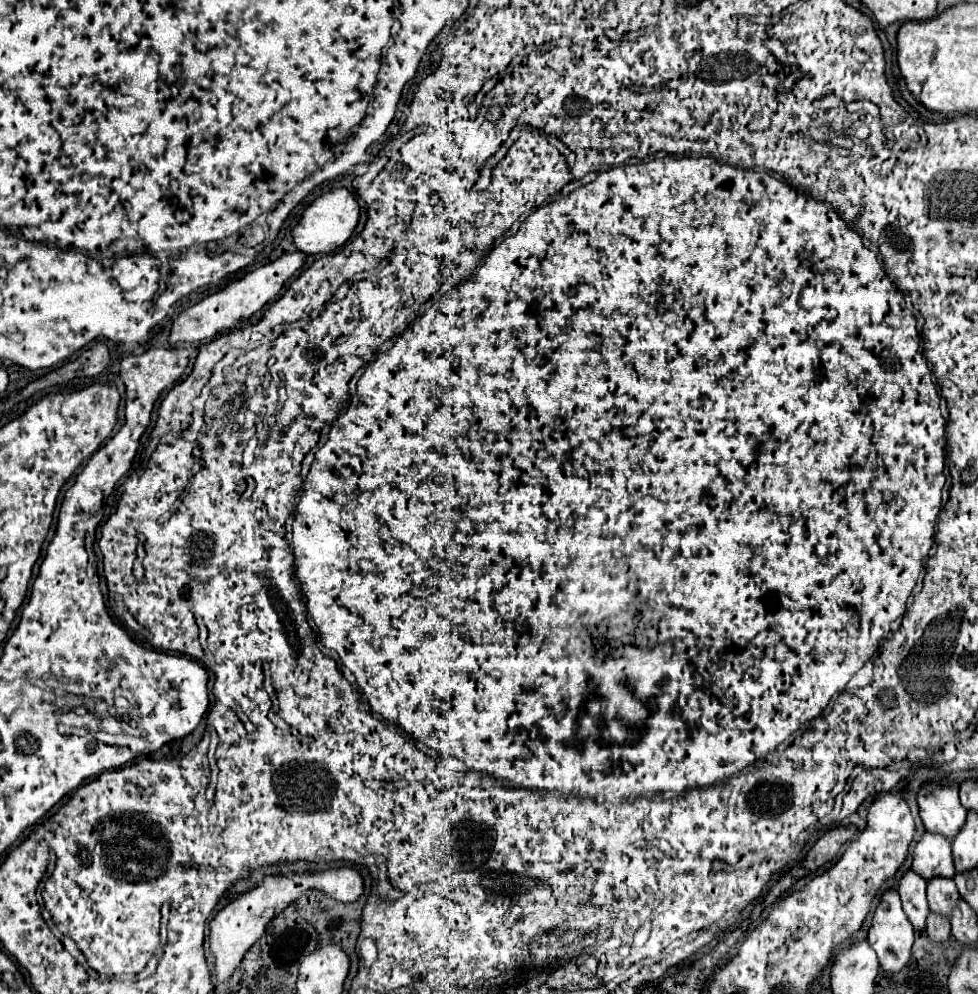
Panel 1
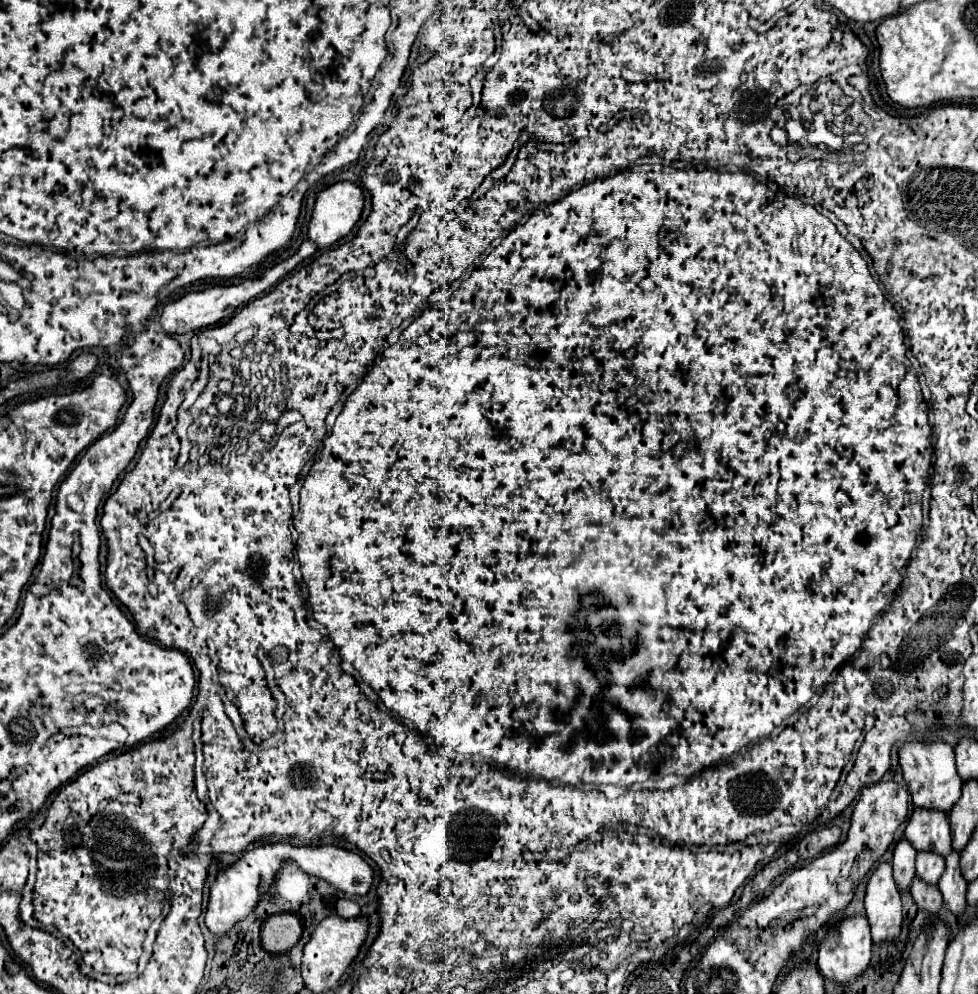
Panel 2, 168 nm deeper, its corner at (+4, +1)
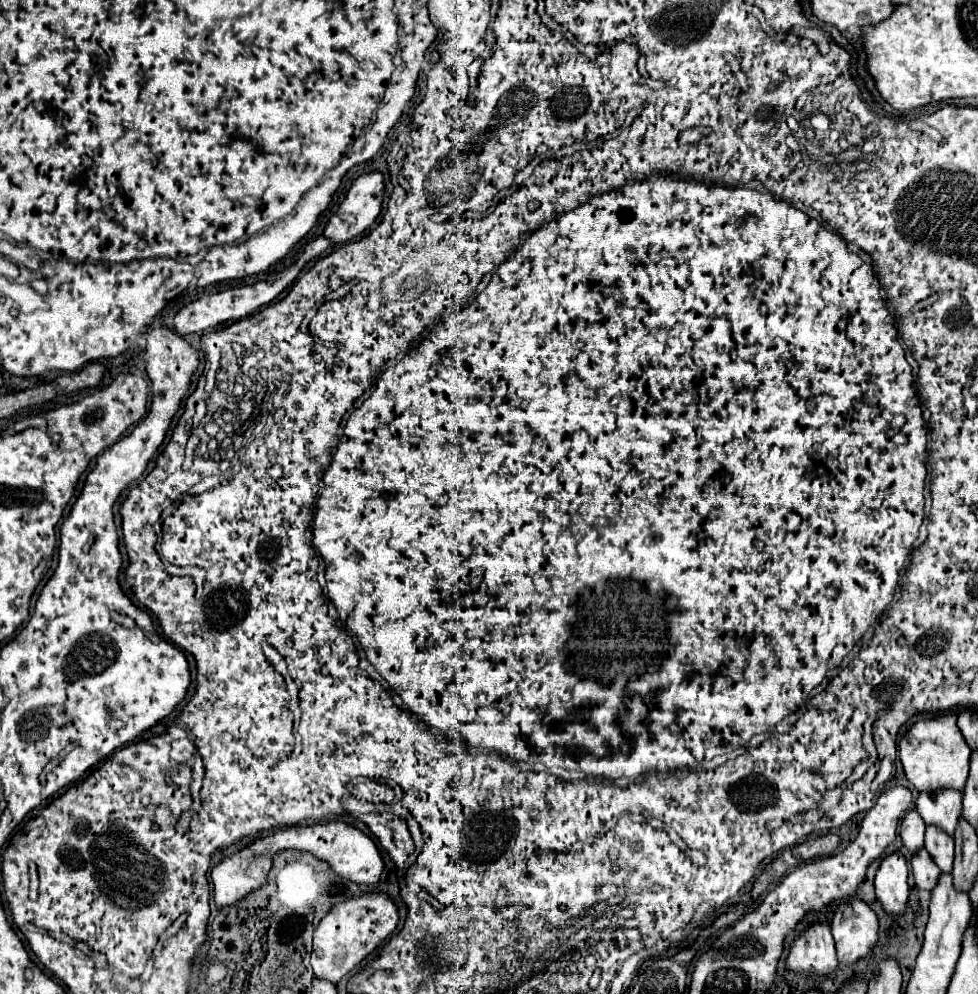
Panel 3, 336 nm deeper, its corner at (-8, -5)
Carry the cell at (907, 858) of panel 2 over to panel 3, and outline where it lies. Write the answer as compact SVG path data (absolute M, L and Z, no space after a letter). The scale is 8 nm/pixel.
M910 810L904 816L902 828L900 828L900 838L910 854L918 854L924 848L924 830L926 830L926 826L924 826L922 818L918 816L918 812Z

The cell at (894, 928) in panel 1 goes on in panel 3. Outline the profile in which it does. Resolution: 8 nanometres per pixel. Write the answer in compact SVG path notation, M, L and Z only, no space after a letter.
M890 854L876 872L876 896L890 916L902 916L908 908L908 864L902 854Z

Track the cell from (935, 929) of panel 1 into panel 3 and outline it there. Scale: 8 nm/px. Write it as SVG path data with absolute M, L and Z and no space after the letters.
M920 850L920 854L916 854L912 858L912 874L914 874L914 882L920 890L934 890L936 882L940 878L940 870L938 866L932 862L930 854L926 850Z

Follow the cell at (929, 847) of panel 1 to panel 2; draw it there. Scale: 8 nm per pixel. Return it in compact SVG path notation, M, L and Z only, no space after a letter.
M914 808L906 822L904 834L916 850L934 848L942 856L948 856L950 846L950 824L942 810L936 808Z

